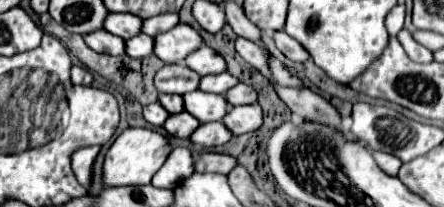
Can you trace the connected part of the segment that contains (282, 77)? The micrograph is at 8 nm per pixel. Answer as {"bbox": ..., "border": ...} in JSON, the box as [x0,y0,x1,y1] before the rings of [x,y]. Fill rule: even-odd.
{"bbox":[268,53,306,87],"border":[[[268,53],[268,67],[272,73],[272,79],[276,79],[276,83],[284,83],[284,87],[306,87],[296,75],[292,75],[272,53]]]}

